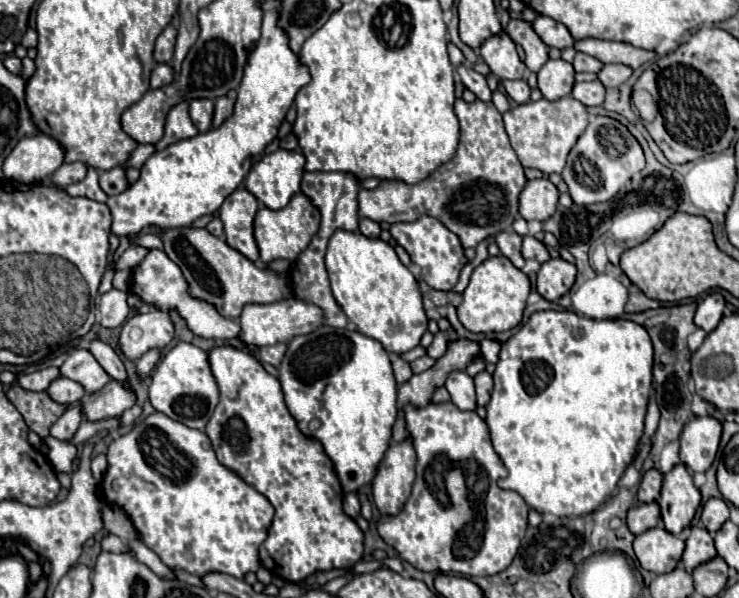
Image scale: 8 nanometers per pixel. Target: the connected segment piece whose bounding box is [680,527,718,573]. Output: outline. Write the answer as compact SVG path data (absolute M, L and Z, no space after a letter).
M692 527L690 529L690 535L686 539L686 549L684 549L684 555L682 555L682 565L688 573L692 573L698 565L714 559L718 553L716 553L716 547L714 547L714 541L710 537L710 533L706 529L700 529L700 527Z

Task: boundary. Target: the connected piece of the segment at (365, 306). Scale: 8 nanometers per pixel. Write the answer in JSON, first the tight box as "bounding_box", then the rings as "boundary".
{"bounding_box":[326,231,428,355],"boundary":[[[336,231],[328,243],[326,269],[334,299],[356,331],[376,339],[388,353],[396,355],[420,343],[428,329],[428,317],[422,307],[418,283],[388,243],[382,239],[366,239],[362,233]]]}

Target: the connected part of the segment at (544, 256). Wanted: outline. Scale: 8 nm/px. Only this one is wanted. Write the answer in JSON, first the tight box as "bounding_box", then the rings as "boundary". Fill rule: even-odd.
{"bounding_box":[522,235,550,263],"boundary":[[[526,235],[522,239],[522,257],[524,259],[536,259],[538,263],[544,263],[544,261],[550,259],[544,243],[538,241],[538,239],[534,239],[534,237],[530,237],[530,235]]]}

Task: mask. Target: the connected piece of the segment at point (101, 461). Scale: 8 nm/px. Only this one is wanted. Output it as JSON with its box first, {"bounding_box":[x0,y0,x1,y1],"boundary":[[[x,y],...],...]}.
{"bounding_box":[91,454,107,480],"boundary":[[[100,454],[91,460],[91,471],[96,480],[101,480],[107,470],[106,455]]]}

